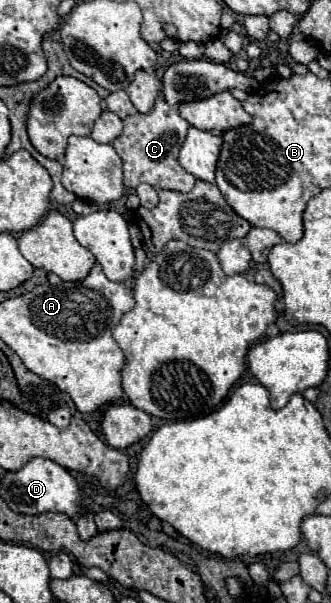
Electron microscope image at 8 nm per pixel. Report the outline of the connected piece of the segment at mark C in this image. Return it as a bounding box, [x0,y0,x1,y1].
[113,98,197,190]

